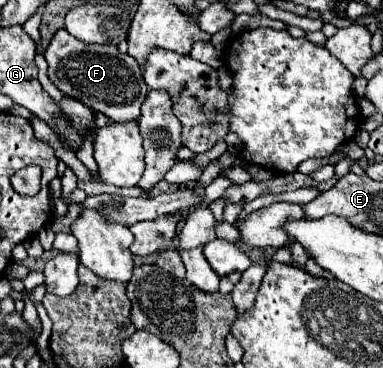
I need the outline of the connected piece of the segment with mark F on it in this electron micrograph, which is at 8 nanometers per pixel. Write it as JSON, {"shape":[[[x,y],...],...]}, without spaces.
{"shape":[[[58,29],[48,43],[44,57],[48,61],[48,79],[66,97],[84,103],[92,111],[104,113],[112,121],[136,121],[140,117],[148,87],[138,63],[128,53],[120,53],[114,45],[88,45],[68,35],[66,29]]]}

